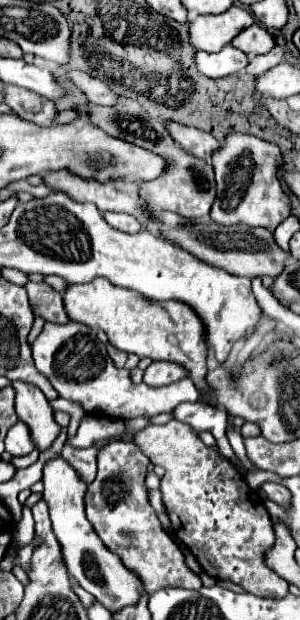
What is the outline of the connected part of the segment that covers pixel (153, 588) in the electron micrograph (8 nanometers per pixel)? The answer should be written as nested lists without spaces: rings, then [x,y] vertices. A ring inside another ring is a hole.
[[[119,440],[107,444],[99,452],[97,464],[97,478],[87,488],[85,510],[103,544],[121,558],[125,568],[135,572],[147,594],[153,594],[165,586],[199,590],[201,578],[185,566],[179,546],[165,534],[147,500],[145,474],[149,468],[149,458],[145,458],[145,454],[131,440]]]

